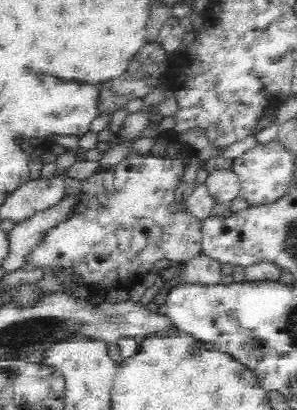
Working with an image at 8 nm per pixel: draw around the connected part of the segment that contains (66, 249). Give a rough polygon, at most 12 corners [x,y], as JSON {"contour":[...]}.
{"contour":[[129,153],[83,181],[25,267],[130,290],[201,255],[185,163]]}

